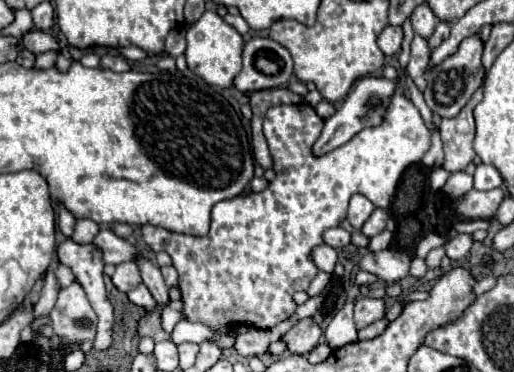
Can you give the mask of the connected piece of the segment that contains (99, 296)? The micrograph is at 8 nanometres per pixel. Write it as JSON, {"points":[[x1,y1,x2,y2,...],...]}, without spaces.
{"points":[[67,238,63,244,59,244,57,248,57,256,61,260,61,264,69,266,77,278,77,282,85,288,87,298,93,306,93,310,99,316,99,326,97,326,97,336,93,340,93,350,107,350,113,342,113,306,107,300,107,292,105,292,105,282,103,282,103,252,95,246,95,244,77,244,75,240]]}

